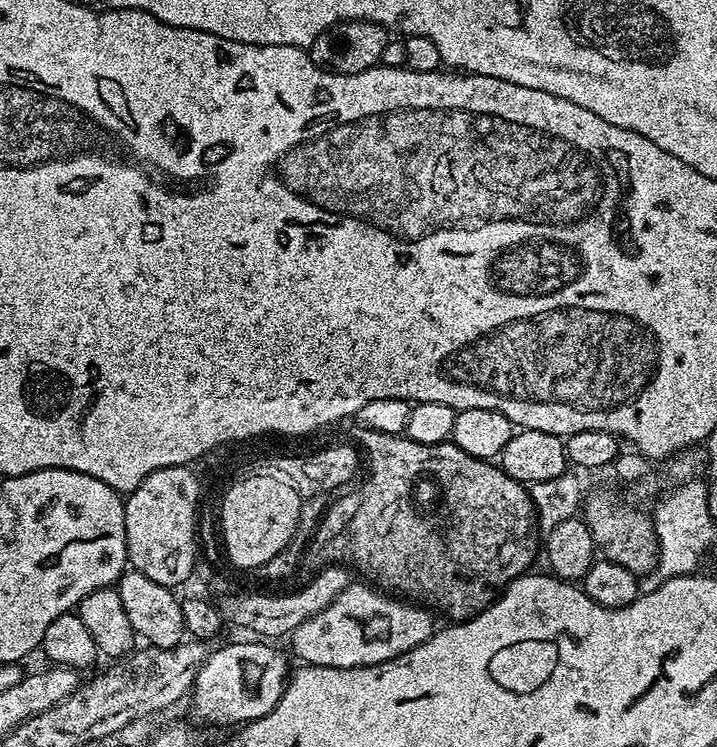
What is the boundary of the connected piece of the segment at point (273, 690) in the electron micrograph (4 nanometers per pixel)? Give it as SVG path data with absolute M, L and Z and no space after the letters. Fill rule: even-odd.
M252 643L256 644L228 644L225 648L218 649L217 652L209 651L207 653L204 663L196 669L196 680L190 691L194 719L205 720L208 724L243 726L250 720L257 720L270 714L270 710L274 710L274 706L278 706L278 698L282 698L284 686L288 683L290 675L289 657L287 655L284 657L278 649L271 648L268 645L271 643Z

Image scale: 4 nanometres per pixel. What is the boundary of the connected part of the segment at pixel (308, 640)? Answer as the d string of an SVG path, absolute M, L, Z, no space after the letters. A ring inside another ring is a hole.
M349 583L348 588L334 598L334 602L295 628L290 634L291 655L296 655L305 665L365 668L398 658L431 638L433 613L427 607L416 602L407 604L404 601L407 599L385 594L368 584Z

